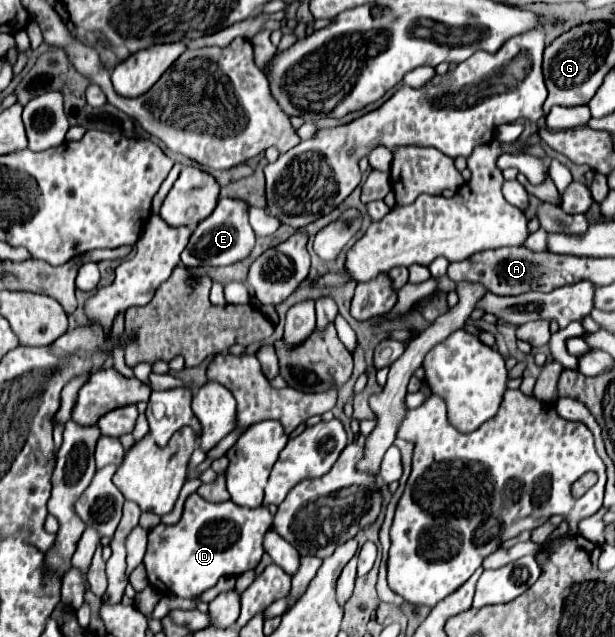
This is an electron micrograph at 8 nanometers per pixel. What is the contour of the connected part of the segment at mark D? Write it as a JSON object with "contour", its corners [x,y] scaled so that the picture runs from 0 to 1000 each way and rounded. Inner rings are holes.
{"contour":[[[311,774],[301,783],[291,821],[259,821],[242,834],[242,856],[233,874],[239,909],[259,931],[285,931],[288,937],[317,940],[333,925],[346,922],[356,906],[385,906],[415,893],[431,868],[428,837],[441,821],[444,808],[434,796],[398,799],[379,786],[340,790],[320,774]]]}

